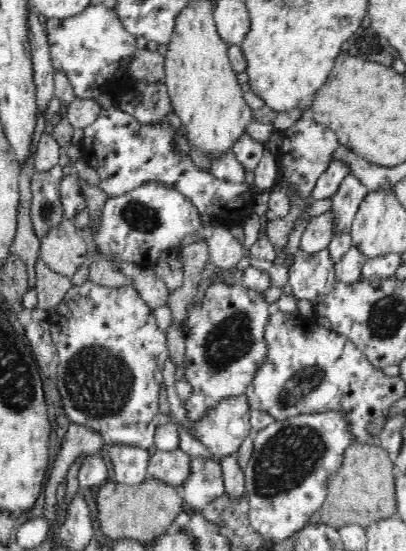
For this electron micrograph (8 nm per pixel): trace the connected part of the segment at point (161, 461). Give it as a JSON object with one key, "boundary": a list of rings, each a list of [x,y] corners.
{"boundary":[[[180,448],[169,452],[157,450],[150,456],[147,472],[148,478],[159,479],[181,490],[190,473],[190,457]]]}

